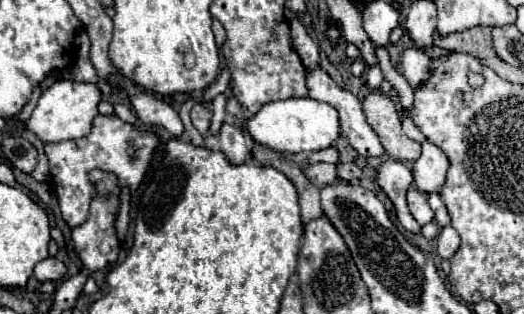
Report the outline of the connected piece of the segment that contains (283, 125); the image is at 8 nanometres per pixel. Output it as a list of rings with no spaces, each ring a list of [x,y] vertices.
[[[288,98],[278,100],[262,106],[258,114],[248,118],[246,132],[254,138],[254,142],[276,150],[276,152],[316,152],[322,148],[328,148],[338,138],[338,112],[324,102],[312,100],[312,98]]]

